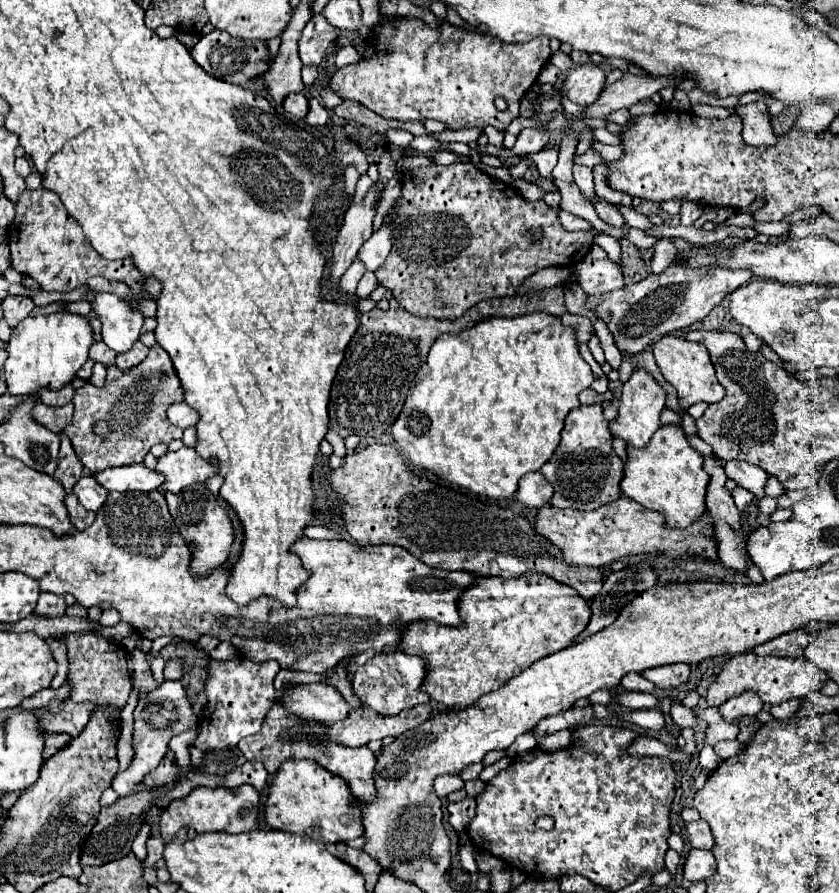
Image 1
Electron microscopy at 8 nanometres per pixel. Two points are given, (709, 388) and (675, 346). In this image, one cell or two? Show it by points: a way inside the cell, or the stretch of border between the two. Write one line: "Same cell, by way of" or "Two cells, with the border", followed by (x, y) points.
Same cell, by way of (677, 356)

